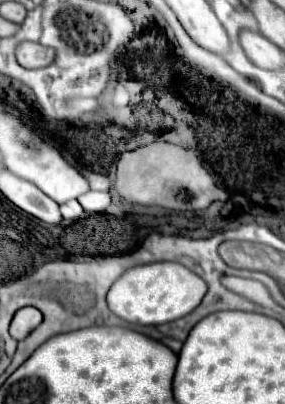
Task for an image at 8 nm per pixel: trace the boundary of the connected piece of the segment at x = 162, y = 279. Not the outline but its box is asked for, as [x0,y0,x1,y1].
[107,261,207,325]

